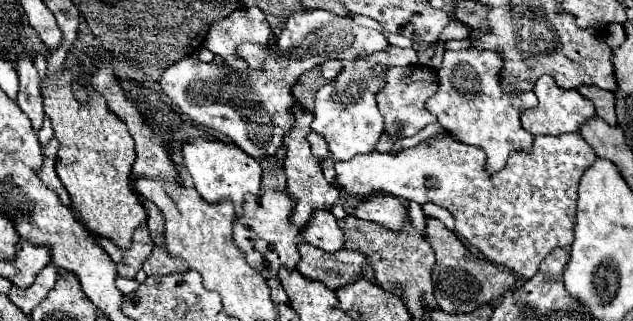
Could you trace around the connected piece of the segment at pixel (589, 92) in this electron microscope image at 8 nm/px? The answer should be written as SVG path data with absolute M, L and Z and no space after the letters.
M578 86L576 88L584 98L588 98L594 108L596 108L596 116L604 118L610 126L616 126L616 112L614 112L614 94L608 90L602 90L598 86Z

